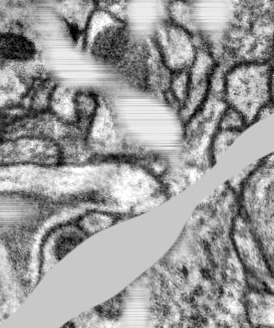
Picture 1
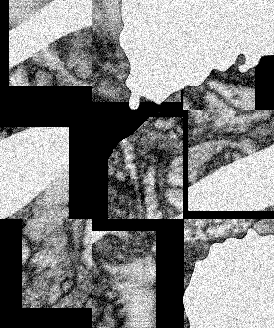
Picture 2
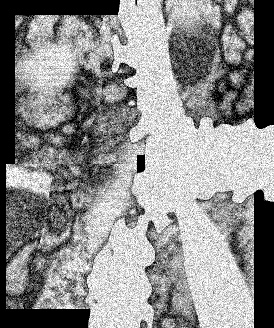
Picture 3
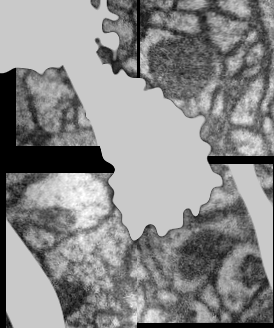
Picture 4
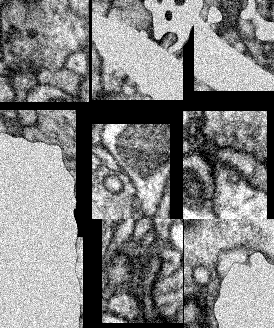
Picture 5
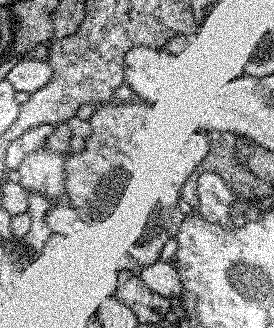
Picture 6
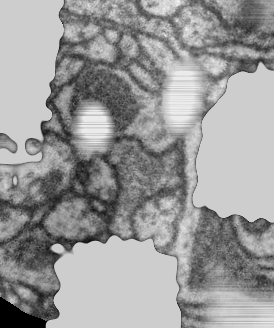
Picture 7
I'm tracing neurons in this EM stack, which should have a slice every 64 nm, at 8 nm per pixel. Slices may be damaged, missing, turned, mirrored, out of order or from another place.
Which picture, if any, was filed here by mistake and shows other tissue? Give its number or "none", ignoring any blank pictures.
2

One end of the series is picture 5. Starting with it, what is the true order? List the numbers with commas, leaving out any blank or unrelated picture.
5, 4, 7, 3, 1, 6

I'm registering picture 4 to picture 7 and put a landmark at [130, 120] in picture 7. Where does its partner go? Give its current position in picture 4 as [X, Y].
[177, 98]

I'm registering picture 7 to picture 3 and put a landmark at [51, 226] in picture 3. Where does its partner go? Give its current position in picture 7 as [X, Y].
[268, 230]

